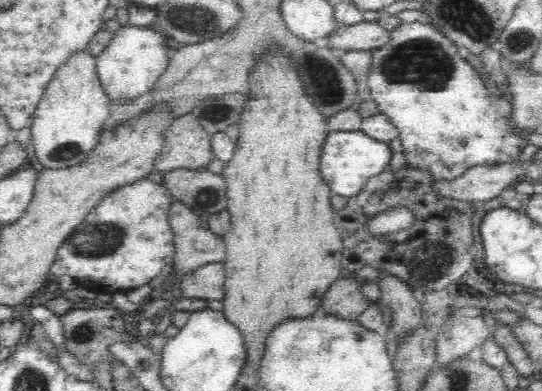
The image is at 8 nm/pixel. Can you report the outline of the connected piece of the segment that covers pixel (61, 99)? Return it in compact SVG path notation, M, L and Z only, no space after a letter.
M80 49L72 53L57 69L46 85L44 94L37 104L33 121L30 124L32 141L35 151L35 162L40 162L43 168L66 168L81 163L89 156L91 150L97 145L102 134L105 121L110 114L109 98L98 80L96 71L96 57L90 49Z

